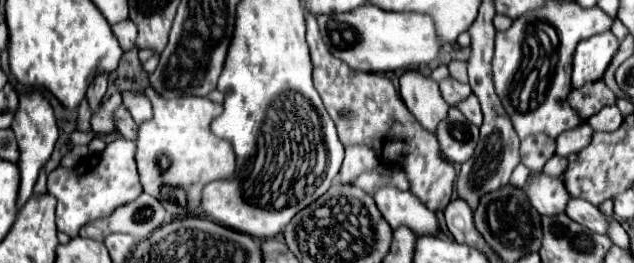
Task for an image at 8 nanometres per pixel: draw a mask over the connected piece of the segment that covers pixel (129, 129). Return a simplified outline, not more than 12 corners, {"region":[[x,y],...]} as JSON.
{"region":[[124,104],[116,110],[120,134],[136,142],[138,126]]}

